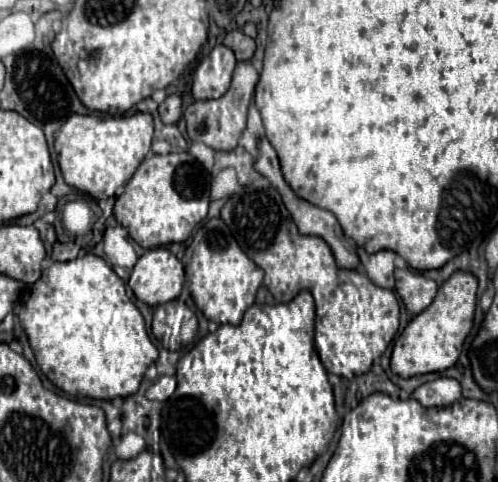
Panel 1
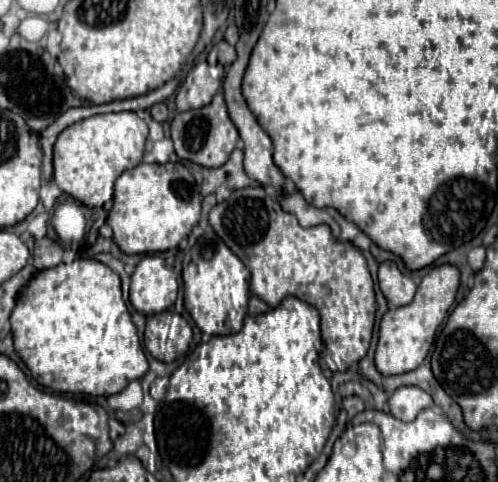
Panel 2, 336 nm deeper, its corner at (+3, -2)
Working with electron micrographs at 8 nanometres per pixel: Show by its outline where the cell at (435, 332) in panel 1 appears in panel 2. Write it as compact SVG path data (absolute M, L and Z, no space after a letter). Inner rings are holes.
M440 265L428 273L418 285L410 305L388 309L380 323L380 339L376 347L376 369L382 375L400 375L416 369L428 355L438 327L448 317L460 285L460 271L454 265Z

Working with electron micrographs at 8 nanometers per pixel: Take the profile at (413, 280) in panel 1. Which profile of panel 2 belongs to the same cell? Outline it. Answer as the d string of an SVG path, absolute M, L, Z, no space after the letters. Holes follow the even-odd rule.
M392 261L380 263L378 285L380 285L380 291L384 293L384 297L388 299L390 307L408 305L408 303L412 303L412 299L416 295L416 283L410 277L402 275L400 269L396 267L396 263L392 263Z

